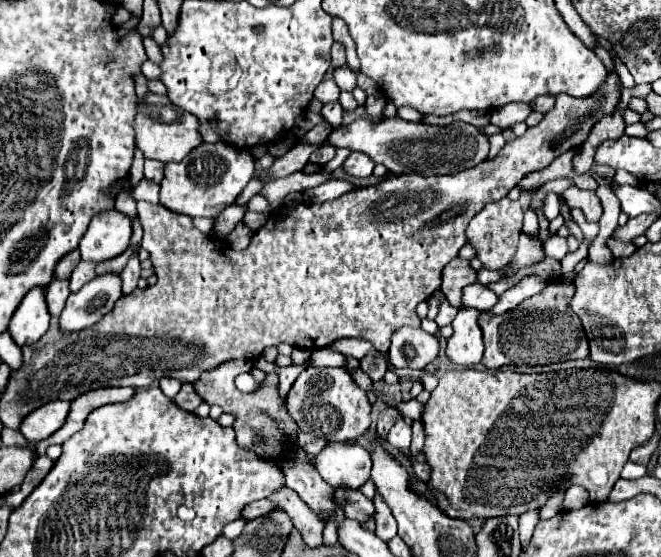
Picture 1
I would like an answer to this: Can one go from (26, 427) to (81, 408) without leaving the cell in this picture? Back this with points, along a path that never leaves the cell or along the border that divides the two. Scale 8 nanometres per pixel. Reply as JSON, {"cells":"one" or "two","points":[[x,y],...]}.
{"cells":"two","points":[[34,445],[37,442],[41,442],[41,440],[50,438],[63,426],[69,415],[70,401]]}

